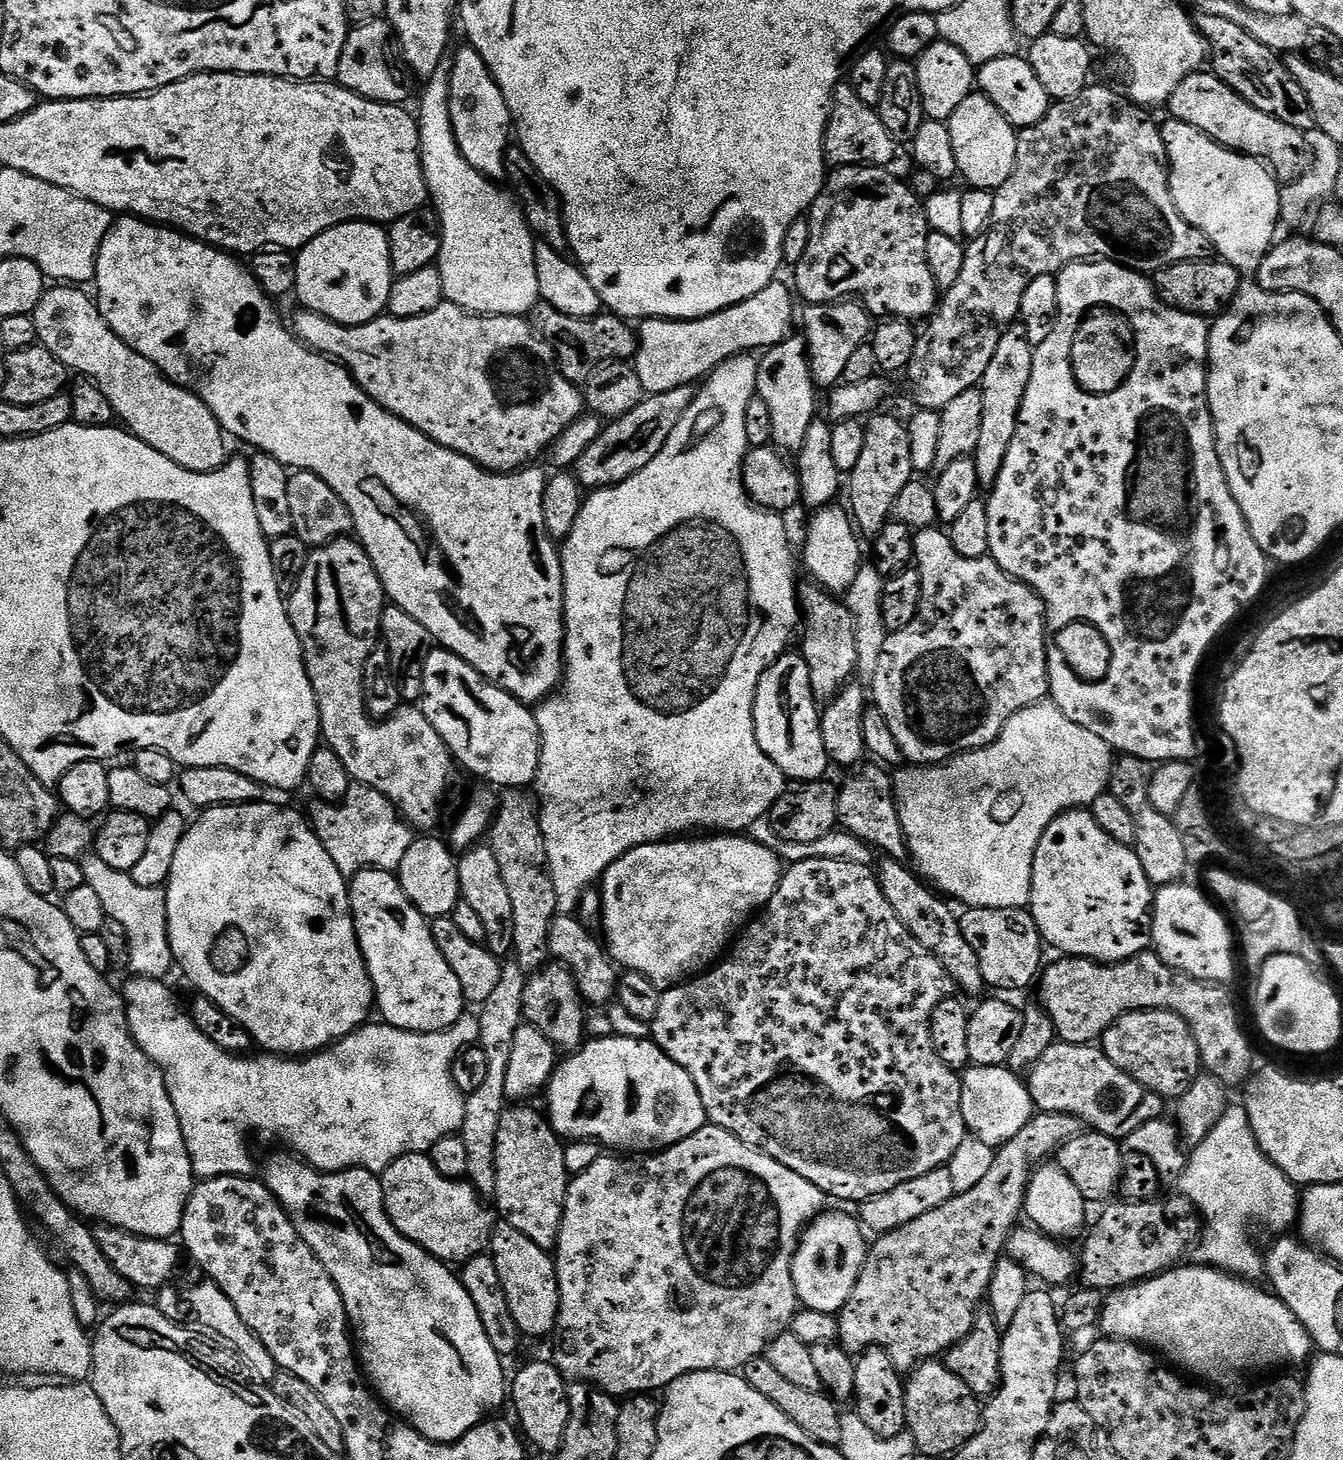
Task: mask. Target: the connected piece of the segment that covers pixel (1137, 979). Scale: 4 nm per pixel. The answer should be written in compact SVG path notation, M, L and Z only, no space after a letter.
M1149 950L1146 952L1139 952L1137 956L1130 960L1125 960L1122 964L1098 964L1095 960L1081 960L1079 958L1056 958L1052 965L1043 969L1042 975L1038 980L1038 988L1040 984L1040 997L1038 997L1039 1003L1046 1011L1048 1016L1051 1017L1056 1027L1057 1037L1065 1044L1092 1044L1099 1041L1103 1036L1104 1031L1107 1030L1112 1023L1118 1018L1122 1018L1122 1014L1127 1012L1145 1012L1146 1010L1162 1010L1163 1012L1177 1012L1180 1017L1185 1020L1190 1026L1190 1030L1194 1034L1196 1041L1198 1042L1198 1048L1200 1050L1200 1061L1205 1073L1209 1076L1217 1076L1225 1086L1233 1086L1232 1084L1240 1084L1239 1086L1247 1085L1250 1077L1253 1075L1254 1067L1252 1068L1252 1044L1248 1041L1248 1036L1244 1033L1244 1028L1240 1025L1240 1016L1236 1013L1236 1004L1232 1001L1232 996L1227 991L1227 987L1219 984L1205 984L1202 980L1195 980L1192 976L1187 976L1184 972L1176 972L1170 966L1166 966L1166 962L1162 962L1162 958L1156 955L1155 951Z

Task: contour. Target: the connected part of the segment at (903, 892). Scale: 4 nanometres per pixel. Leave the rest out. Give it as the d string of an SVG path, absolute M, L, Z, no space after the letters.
M891 858L881 861L880 868L878 867L880 889L882 894L886 894L886 902L894 906L894 914L898 914L906 930L910 930L910 934L914 934L914 938L918 938L918 942L922 942L922 946L926 946L926 950L930 950L930 954L942 962L946 974L950 974L961 993L969 992L970 995L979 997L979 992L986 988L982 966L978 966L978 954L974 954L974 946L970 946L970 942L966 942L966 934L962 934L959 915L955 911L952 913L953 905L943 895L933 891L915 871L912 873L907 868L907 863Z

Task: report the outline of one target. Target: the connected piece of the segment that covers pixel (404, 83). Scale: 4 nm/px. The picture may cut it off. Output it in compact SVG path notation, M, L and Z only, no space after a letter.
M387 19L362 24L349 31L346 46L342 46L336 80L340 87L349 88L351 92L364 96L367 100L377 100L380 104L405 103L404 99L407 98L413 81L404 63L400 42Z

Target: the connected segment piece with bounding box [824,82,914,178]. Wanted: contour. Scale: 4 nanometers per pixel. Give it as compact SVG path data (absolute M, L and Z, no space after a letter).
M841 82L832 95L832 113L824 135L824 159L829 165L841 168L881 168L892 176L908 178L913 175L914 156L901 141L895 140L886 130L879 111L873 105L862 102L851 83Z

